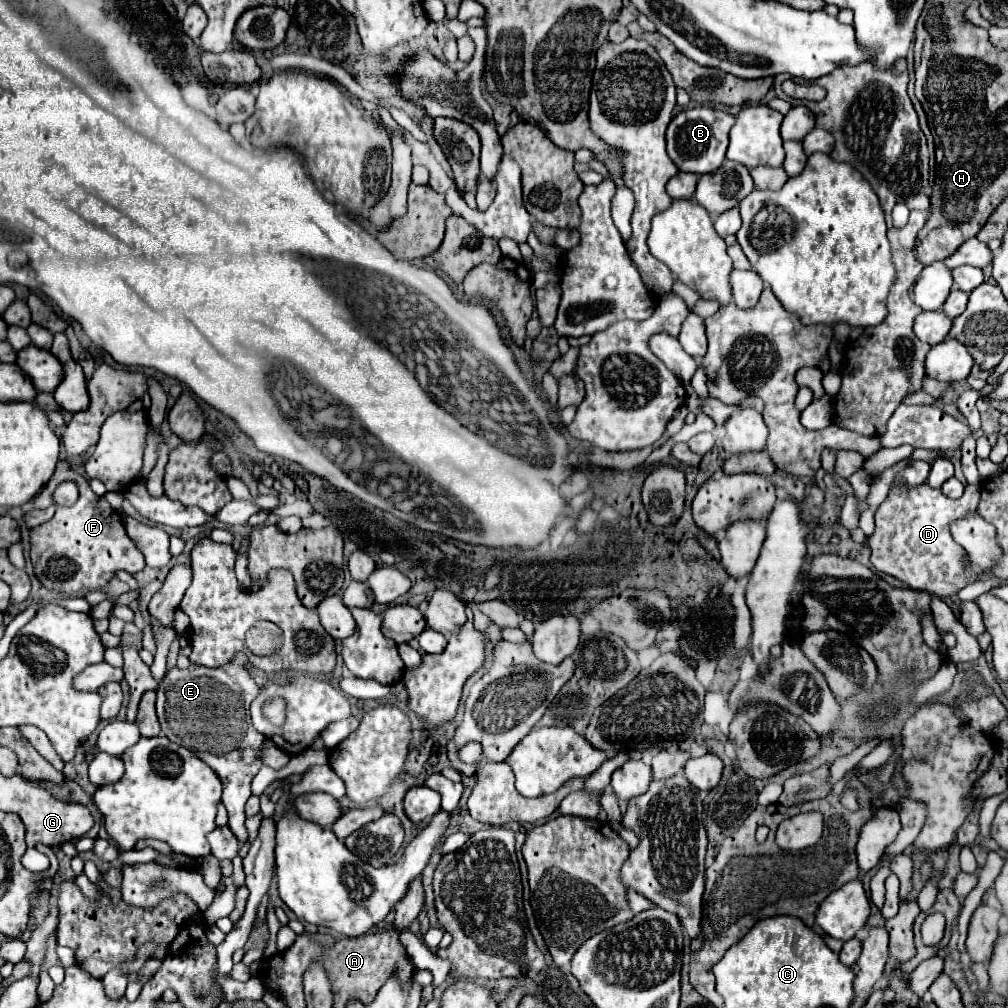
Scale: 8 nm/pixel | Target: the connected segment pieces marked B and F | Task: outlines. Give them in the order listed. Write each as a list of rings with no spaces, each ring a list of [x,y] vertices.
[[[695,107],[695,109],[681,111],[671,119],[665,133],[669,157],[683,171],[689,171],[695,175],[713,173],[715,169],[719,169],[719,165],[725,159],[725,151],[729,145],[729,129],[733,127],[733,121],[735,121],[735,115],[721,109],[711,109],[711,107]]]
[[[61,461],[57,465],[49,483],[35,497],[35,507],[45,509],[49,505],[55,505],[53,493],[63,481],[77,483],[79,499],[71,507],[57,505],[55,517],[51,521],[31,529],[31,561],[35,565],[37,579],[53,591],[71,595],[81,591],[83,587],[85,589],[103,587],[113,577],[115,569],[127,569],[129,573],[139,571],[139,565],[145,565],[145,561],[141,551],[133,545],[133,541],[125,533],[121,515],[113,511],[103,497],[97,497],[91,491],[87,479],[71,471],[69,463]]]

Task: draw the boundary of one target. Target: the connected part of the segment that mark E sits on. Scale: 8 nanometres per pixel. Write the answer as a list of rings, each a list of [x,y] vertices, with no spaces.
[[[237,653],[227,665],[213,669],[195,663],[189,669],[173,667],[157,689],[157,717],[163,735],[177,745],[185,745],[219,775],[223,783],[221,801],[229,813],[229,829],[241,841],[247,841],[243,807],[251,797],[251,779],[257,769],[245,769],[239,757],[245,745],[259,745],[265,739],[253,729],[249,717],[249,705],[259,693],[259,687],[247,673],[247,663],[247,657]]]

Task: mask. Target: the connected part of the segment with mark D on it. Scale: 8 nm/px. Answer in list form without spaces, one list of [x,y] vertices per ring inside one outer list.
[[[927,483],[919,487],[909,487],[907,485],[893,485],[889,491],[889,497],[879,505],[875,511],[875,533],[871,535],[871,563],[875,571],[887,573],[903,581],[905,585],[911,585],[911,589],[917,591],[927,591],[935,597],[951,597],[953,593],[961,591],[969,579],[965,573],[965,549],[957,545],[949,533],[949,523],[957,517],[963,517],[967,511],[975,511],[979,503],[979,487],[967,485],[967,491],[963,493],[961,499],[953,501],[941,493],[941,489],[933,489]]]

